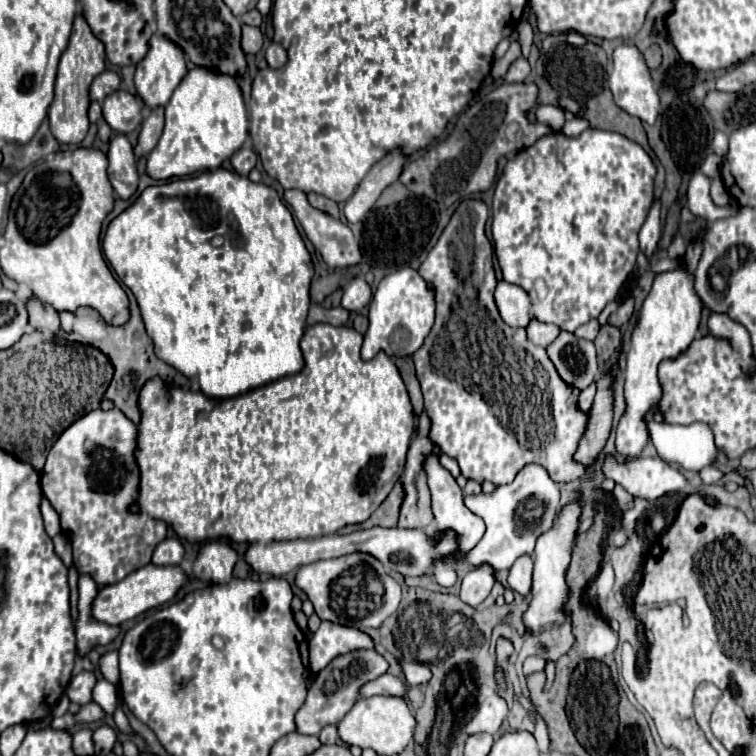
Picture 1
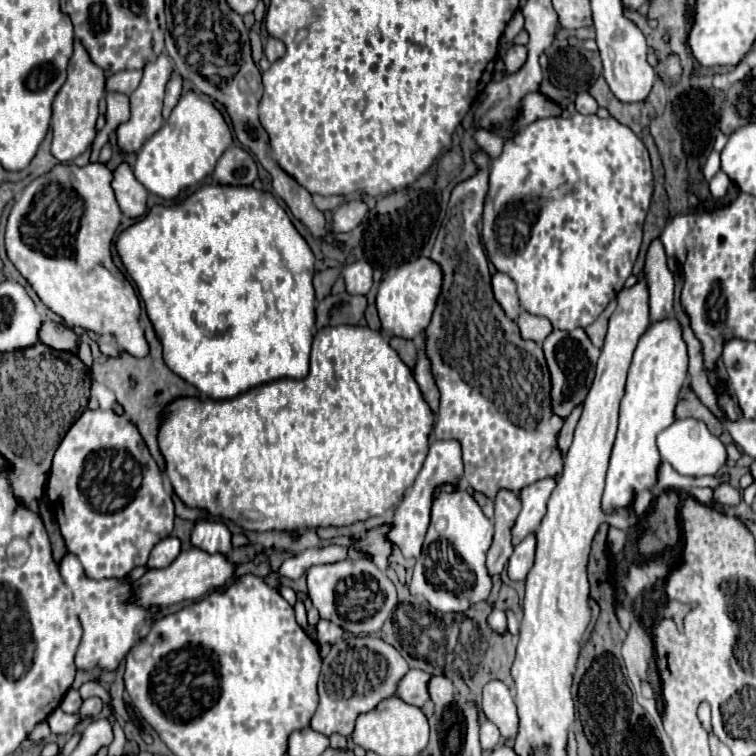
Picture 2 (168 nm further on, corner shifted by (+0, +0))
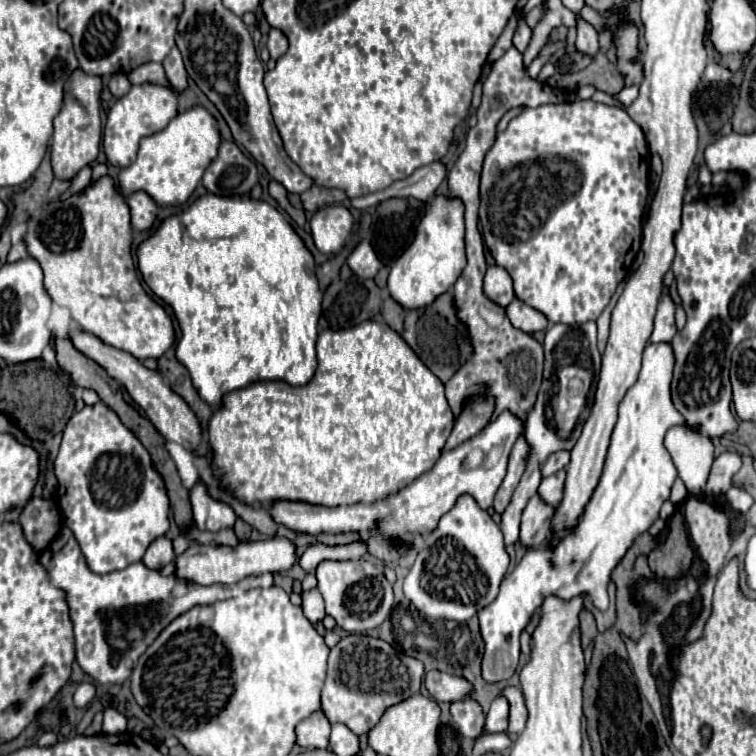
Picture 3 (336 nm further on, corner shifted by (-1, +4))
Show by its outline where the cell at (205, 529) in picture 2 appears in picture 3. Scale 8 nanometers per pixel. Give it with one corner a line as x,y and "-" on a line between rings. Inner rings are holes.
195,484
191,490
191,508
193,508
193,520
199,530
219,532
223,528
233,528
237,516
235,512
223,504
213,500
203,484

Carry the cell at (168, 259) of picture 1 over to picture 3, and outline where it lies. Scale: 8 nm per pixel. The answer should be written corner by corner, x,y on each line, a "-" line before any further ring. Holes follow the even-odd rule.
203,194
199,196
193,204
189,204
183,212
173,214
165,218
159,228
137,246
137,266
139,272
145,280
145,284
153,290
155,296
159,296
165,304
171,306
179,328
181,328
181,340
177,342
175,356
177,360
189,370
193,386
197,388
199,396
209,402
213,408
221,404
221,396
245,388
251,382
257,380
283,380
291,386
303,386
311,380
315,368
317,368
317,358
315,358
315,340
317,340
317,320
321,314
321,292
317,286
317,276
315,276
315,260
299,234
291,228
291,224
285,220
285,216
273,208
271,204
263,200
253,200
249,194
243,196
217,196
217,194

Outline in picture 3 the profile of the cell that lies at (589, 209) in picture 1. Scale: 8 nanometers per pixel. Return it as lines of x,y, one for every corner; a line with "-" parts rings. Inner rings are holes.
577,100
571,104
557,104
557,106
539,106
539,108
525,108
517,118
513,118
505,132
497,134
495,144
485,156
483,174
481,174
481,208
479,220
483,226
483,242
489,254
495,258
497,266
503,266
515,286
515,296
525,304
541,310
549,322
561,324
583,324
589,320
597,320
601,310
609,304
611,296
615,294
619,282
627,276
633,258
641,246
641,220
647,204
649,194
649,148
645,142
645,134
641,126
637,126
629,114
621,108
597,104
593,100

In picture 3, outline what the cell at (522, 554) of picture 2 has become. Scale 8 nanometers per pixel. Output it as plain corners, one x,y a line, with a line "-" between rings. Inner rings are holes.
537,494
529,500
523,518
521,518
521,534
519,534
519,542
525,550
533,550
533,548
541,548
547,532
549,532
549,520
553,516
553,506
545,506

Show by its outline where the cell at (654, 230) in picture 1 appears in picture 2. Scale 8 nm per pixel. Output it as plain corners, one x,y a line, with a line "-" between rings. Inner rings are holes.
654,240
648,248
644,276
648,280
652,322
670,318
672,316
672,300
674,300
674,278
666,266
666,254
664,254
660,240

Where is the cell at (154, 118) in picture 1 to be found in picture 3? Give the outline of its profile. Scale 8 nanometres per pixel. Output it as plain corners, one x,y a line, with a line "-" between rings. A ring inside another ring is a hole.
173,48
171,54
163,60
163,68
165,68
165,76
167,76
173,92
177,96
183,94
187,88
187,72
185,72
185,66
183,66
183,60
181,60
181,54
177,48

